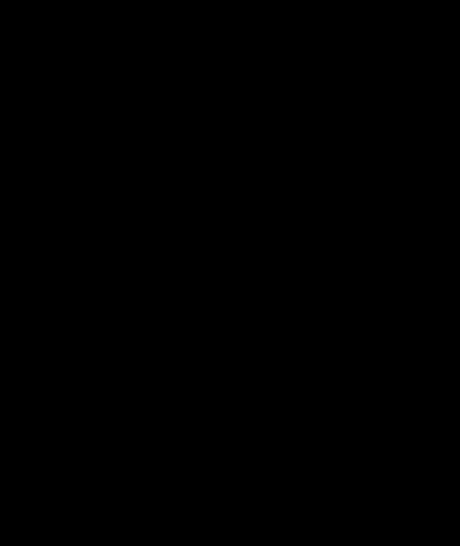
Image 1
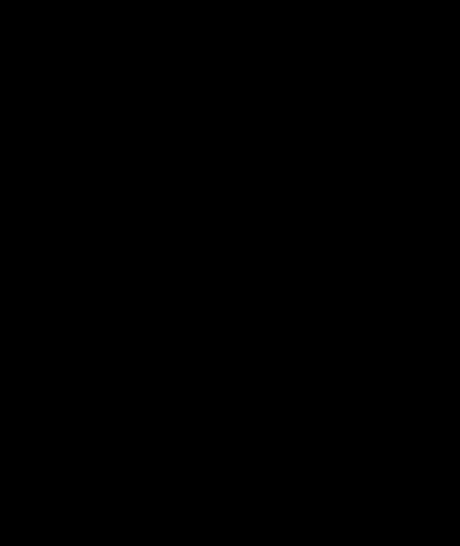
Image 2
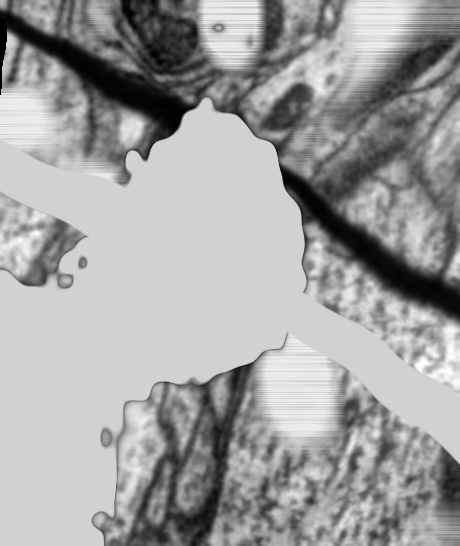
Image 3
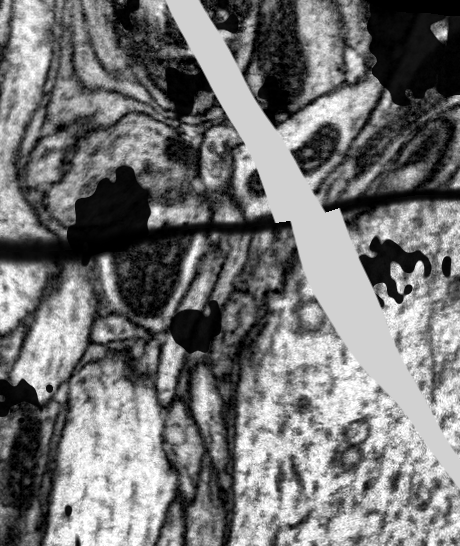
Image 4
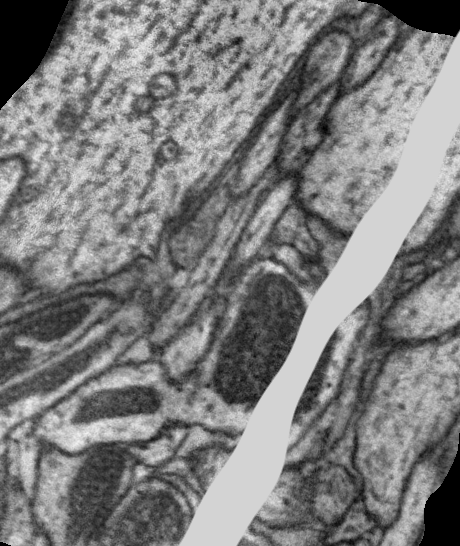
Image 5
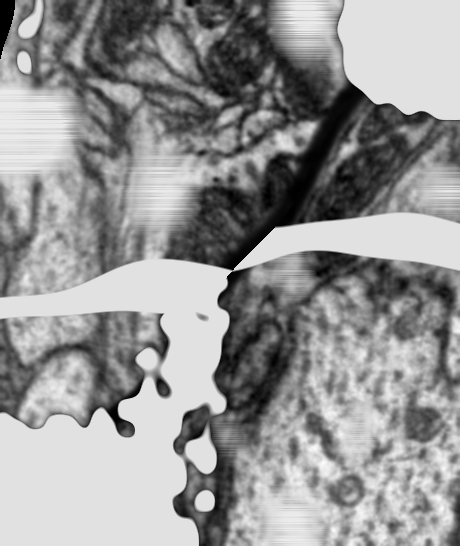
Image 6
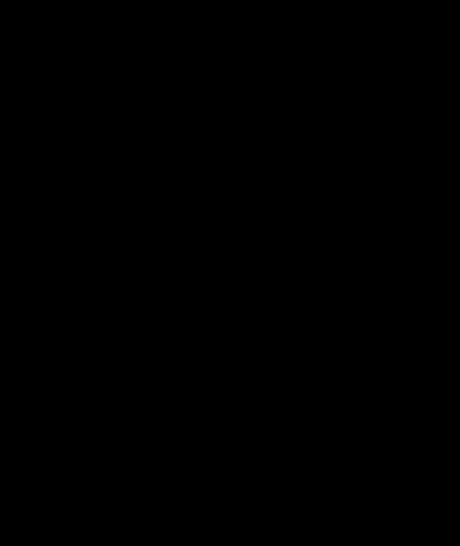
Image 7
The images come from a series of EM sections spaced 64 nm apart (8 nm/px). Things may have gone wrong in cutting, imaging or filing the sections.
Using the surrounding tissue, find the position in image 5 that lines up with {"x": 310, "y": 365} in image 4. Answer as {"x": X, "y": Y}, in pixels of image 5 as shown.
{"x": 145, "y": 184}

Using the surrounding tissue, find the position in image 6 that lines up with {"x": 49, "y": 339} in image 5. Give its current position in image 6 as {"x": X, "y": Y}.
{"x": 350, "y": 159}

